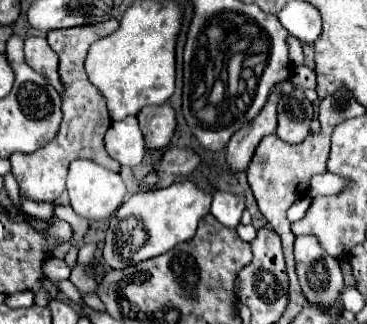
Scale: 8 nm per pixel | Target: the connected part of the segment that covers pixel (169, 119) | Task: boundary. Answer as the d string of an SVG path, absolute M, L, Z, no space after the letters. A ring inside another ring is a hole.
M169 104L147 106L137 114L137 118L149 150L161 150L171 142L177 120L175 110Z

